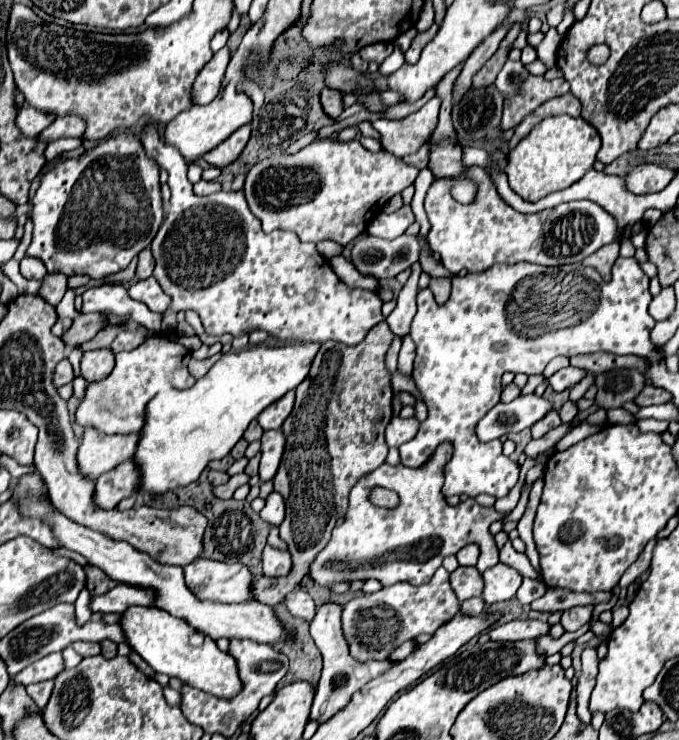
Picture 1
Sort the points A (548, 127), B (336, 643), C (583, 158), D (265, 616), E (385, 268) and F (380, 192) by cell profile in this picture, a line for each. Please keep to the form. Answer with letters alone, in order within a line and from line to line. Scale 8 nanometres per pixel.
A C
B
D
E
F

